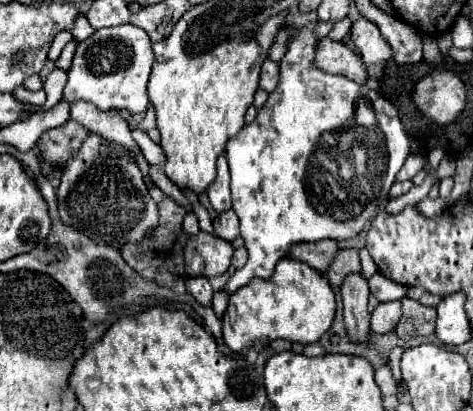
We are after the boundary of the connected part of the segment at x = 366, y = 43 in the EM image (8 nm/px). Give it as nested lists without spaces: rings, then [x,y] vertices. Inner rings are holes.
[[[362,16],[358,22],[354,22],[350,38],[352,38],[354,46],[358,48],[364,64],[372,66],[372,64],[382,64],[382,62],[392,60],[390,44],[382,38],[378,26],[374,22],[370,22],[368,18]]]

